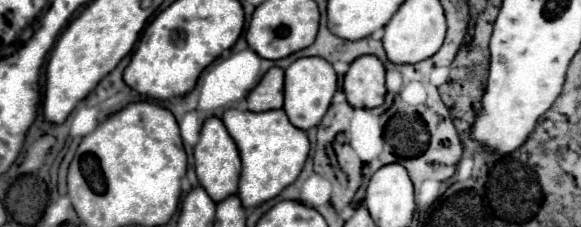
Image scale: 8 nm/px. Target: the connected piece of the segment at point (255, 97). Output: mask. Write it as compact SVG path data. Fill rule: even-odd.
M274 66L248 94L248 110L250 112L276 110L282 108L282 102L284 102L284 70Z

